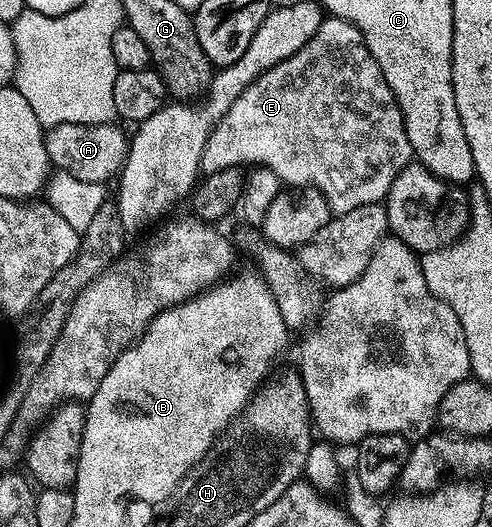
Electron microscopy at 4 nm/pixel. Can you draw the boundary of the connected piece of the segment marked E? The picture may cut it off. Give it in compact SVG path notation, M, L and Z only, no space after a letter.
M325 17L319 25L318 32L294 56L287 57L281 64L267 69L253 84L244 89L243 93L239 94L235 103L231 105L231 109L228 109L226 115L219 121L207 139L206 148L202 153L200 170L212 173L226 171L229 167L241 169L246 165L260 165L274 171L280 177L282 184L288 185L290 188L318 191L327 201L330 212L333 215L342 215L351 213L351 209L359 209L359 205L382 202L388 196L395 177L399 177L403 168L414 162L414 159L411 141L405 128L405 117L397 104L395 93L391 93L391 85L387 85L387 77L383 77L383 69L379 69L375 57L371 57L371 49L367 49L361 36L361 30L346 19Z

